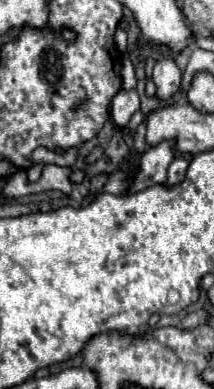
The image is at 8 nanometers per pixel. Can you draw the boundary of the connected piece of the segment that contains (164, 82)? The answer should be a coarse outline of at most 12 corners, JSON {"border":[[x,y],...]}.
{"border":[[171,58],[153,68],[157,98],[169,100],[181,86],[181,70]]}

